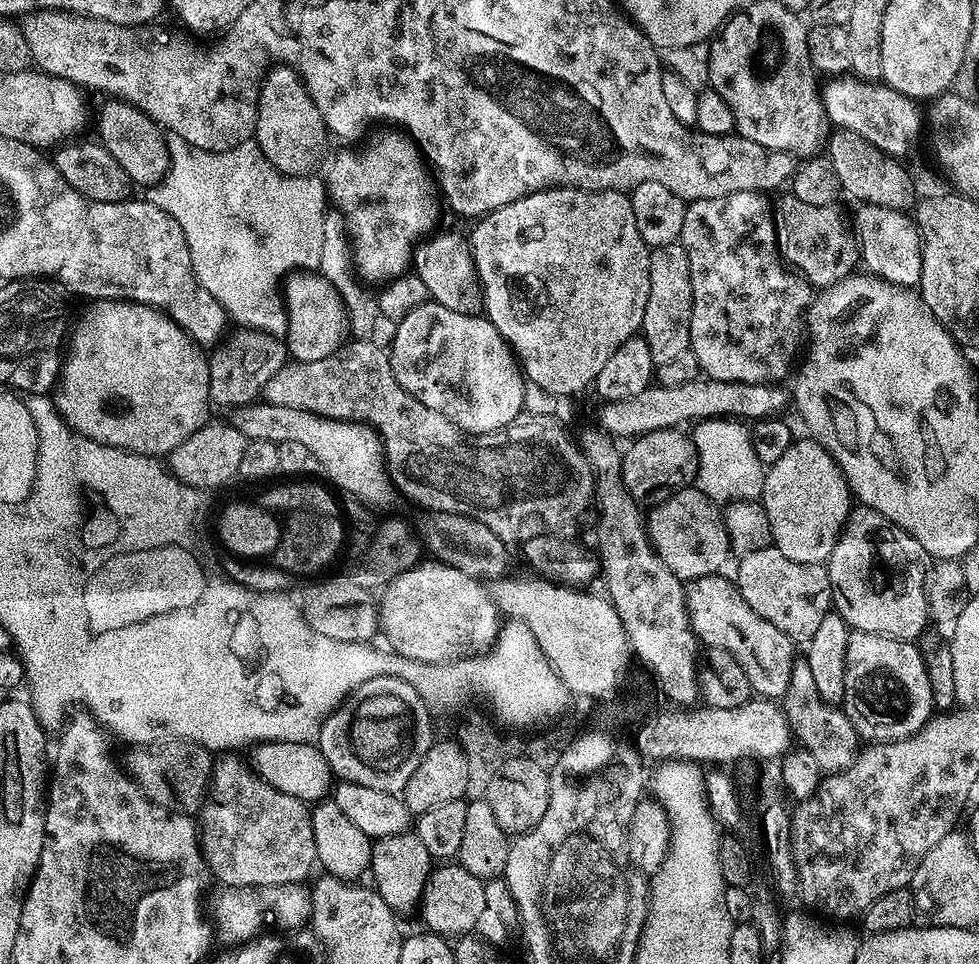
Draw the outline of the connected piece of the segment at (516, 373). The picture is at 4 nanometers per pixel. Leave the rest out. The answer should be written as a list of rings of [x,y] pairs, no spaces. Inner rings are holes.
[[[433,302],[418,306],[397,323],[390,359],[394,378],[398,378],[402,390],[406,390],[434,414],[446,418],[461,433],[484,436],[487,432],[506,427],[512,419],[525,411],[526,377],[512,347],[483,314],[458,314],[457,311]]]

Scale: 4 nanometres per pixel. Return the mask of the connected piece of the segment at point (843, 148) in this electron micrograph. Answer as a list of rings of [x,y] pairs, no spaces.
[[[833,131],[828,137],[826,155],[838,173],[840,190],[845,197],[853,196],[860,204],[873,204],[899,212],[915,209],[918,195],[916,196],[916,184],[912,181],[911,174],[900,165],[903,163],[897,157],[887,156],[866,142],[866,138],[853,132]]]

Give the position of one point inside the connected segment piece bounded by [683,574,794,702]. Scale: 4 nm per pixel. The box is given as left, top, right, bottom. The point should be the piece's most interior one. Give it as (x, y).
(718, 615)

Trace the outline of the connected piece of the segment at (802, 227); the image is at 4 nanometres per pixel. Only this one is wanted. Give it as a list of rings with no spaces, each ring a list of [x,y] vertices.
[[[785,196],[780,208],[778,204],[777,239],[787,263],[816,290],[853,275],[861,263],[860,241],[849,217],[847,220],[836,206],[806,206],[796,196]]]

